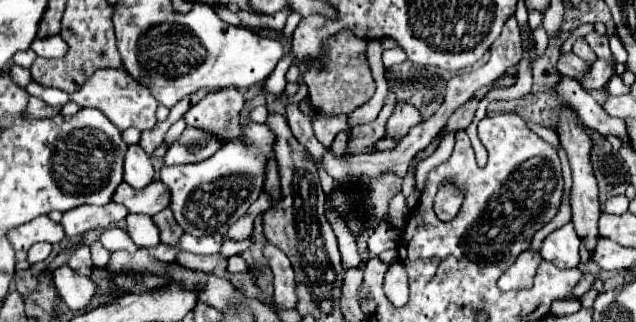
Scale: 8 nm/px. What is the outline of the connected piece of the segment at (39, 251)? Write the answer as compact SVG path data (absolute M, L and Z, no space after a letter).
M47 242L35 244L35 246L29 250L29 254L31 254L31 258L29 258L29 262L31 262L31 264L43 262L43 260L45 260L45 258L51 254L51 244L47 244Z

